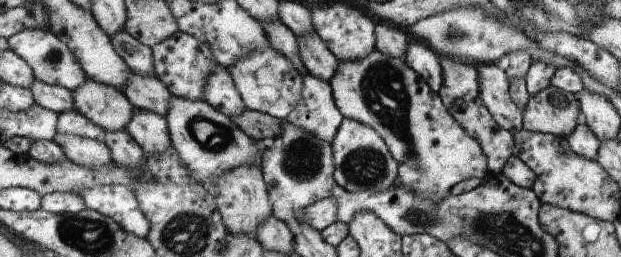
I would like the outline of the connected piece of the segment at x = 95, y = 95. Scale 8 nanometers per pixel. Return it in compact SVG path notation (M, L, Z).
M88 78L83 86L73 91L75 97L75 107L88 116L96 125L103 127L107 132L122 131L127 129L134 116L135 108L127 95L118 89Z

